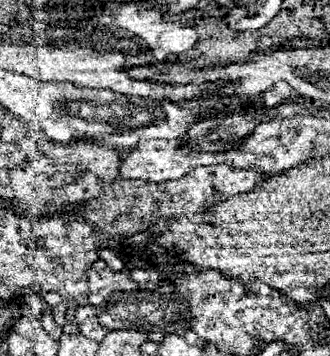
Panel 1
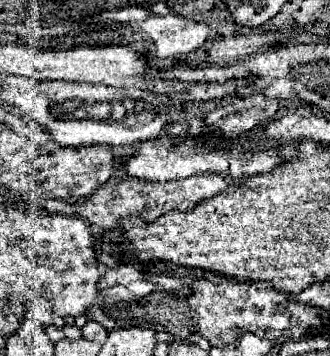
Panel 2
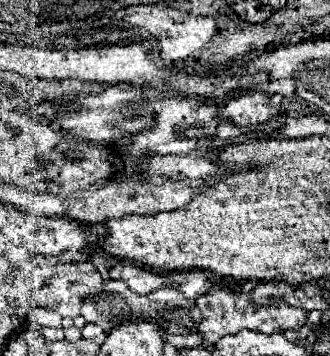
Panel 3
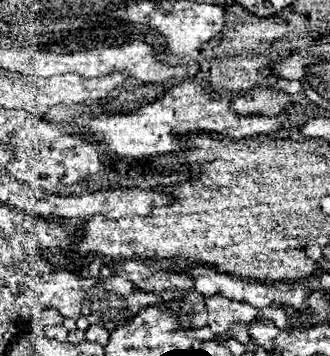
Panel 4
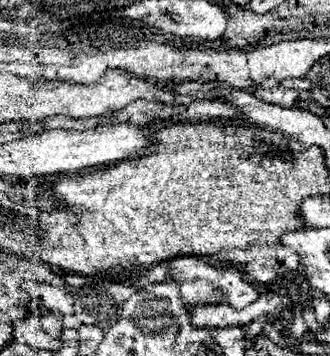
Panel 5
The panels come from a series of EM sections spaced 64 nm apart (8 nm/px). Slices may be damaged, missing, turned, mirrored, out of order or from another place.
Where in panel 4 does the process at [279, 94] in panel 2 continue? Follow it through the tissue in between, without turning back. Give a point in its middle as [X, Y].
[283, 85]

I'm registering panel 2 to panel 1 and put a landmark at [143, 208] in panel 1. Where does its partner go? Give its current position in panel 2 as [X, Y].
[141, 209]

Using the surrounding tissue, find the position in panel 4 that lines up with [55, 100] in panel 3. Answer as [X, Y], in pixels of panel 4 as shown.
[57, 99]

